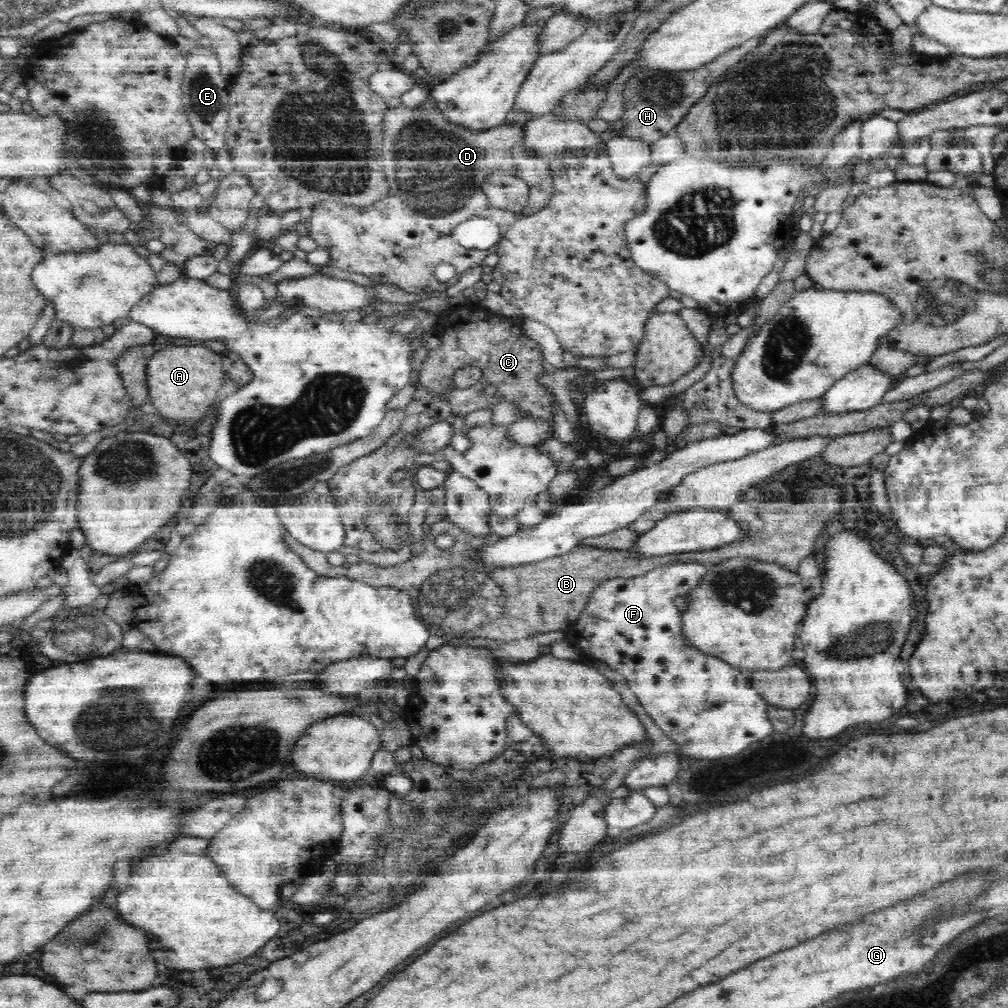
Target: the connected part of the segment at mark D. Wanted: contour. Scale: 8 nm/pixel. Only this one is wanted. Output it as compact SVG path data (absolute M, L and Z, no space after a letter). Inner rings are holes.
M425 85L427 89L427 101L416 108L400 105L386 110L383 122L383 145L381 150L382 172L388 177L390 190L388 194L379 201L373 202L365 207L342 205L338 202L319 202L311 217L308 218L310 225L310 236L320 248L327 248L330 254L327 266L336 267L350 273L361 274L384 283L392 283L399 286L401 290L410 294L430 294L434 290L444 292L454 286L462 273L468 268L483 266L483 260L488 254L496 253L497 247L490 246L487 250L476 250L464 248L453 238L452 231L465 220L470 218L488 218L494 226L498 226L500 238L520 218L534 214L536 211L548 206L553 194L552 168L550 161L541 159L538 155L530 153L526 147L524 126L514 124L502 124L495 129L468 130L464 126L454 126L444 117L444 113L436 108L436 101L432 98L433 85ZM496 173L517 175L528 184L530 200L520 212L496 208L483 190L480 184L487 176ZM394 196L398 202L408 206L394 206ZM450 264L456 269L456 275L446 282L437 280L434 276L436 266Z

